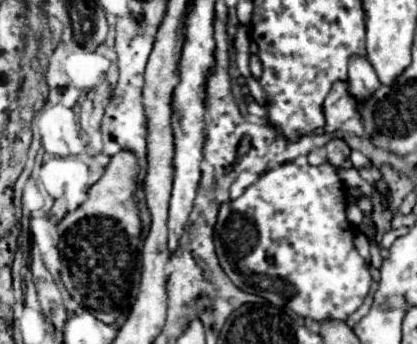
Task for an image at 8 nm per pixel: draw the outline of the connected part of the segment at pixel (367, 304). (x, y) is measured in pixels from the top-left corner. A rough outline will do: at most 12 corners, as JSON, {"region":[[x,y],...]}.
{"region":[[371,288],[363,306],[353,312],[347,322],[355,326],[371,308],[375,290]]}

